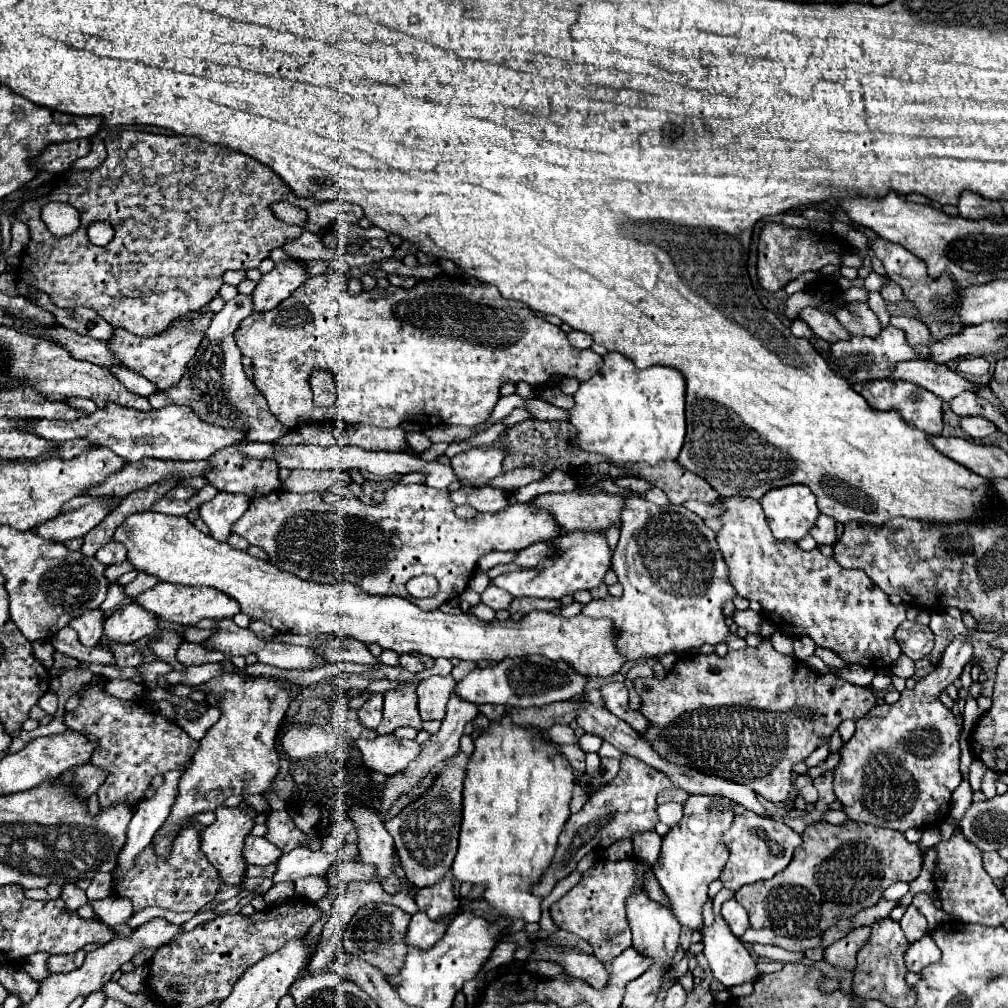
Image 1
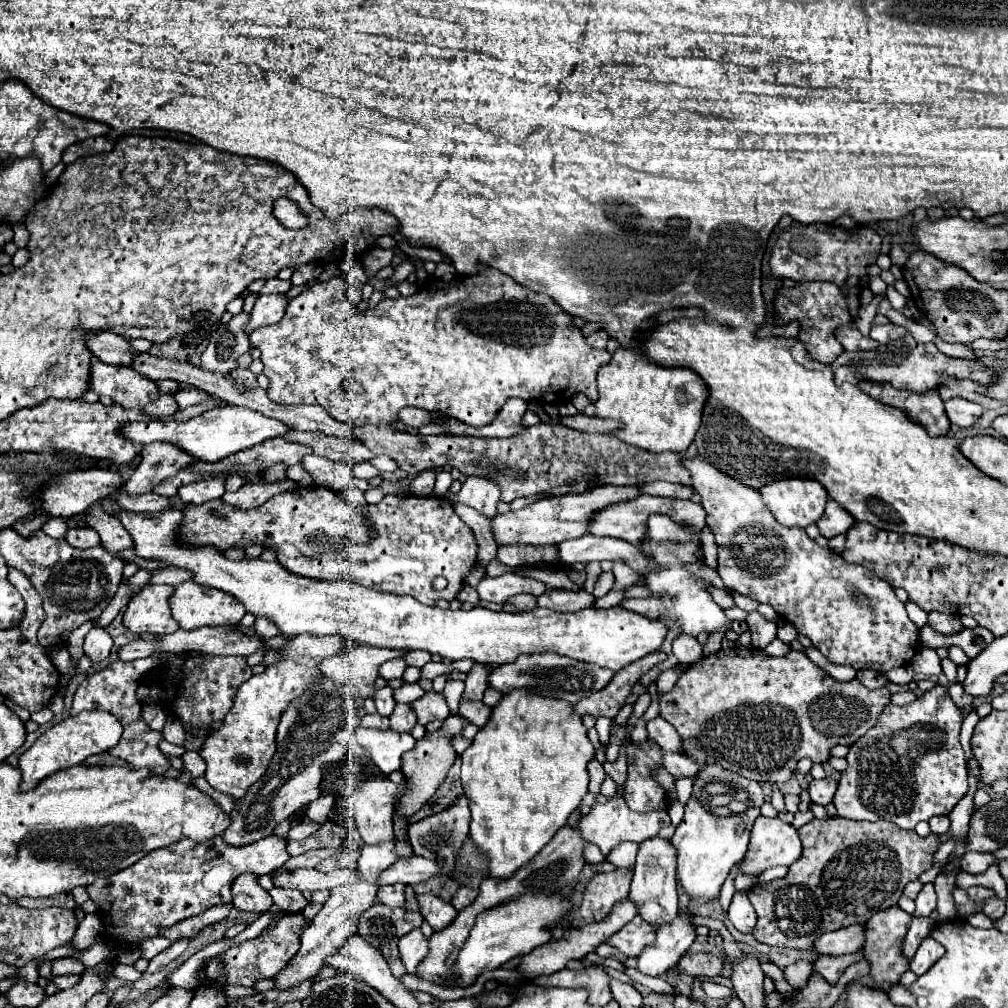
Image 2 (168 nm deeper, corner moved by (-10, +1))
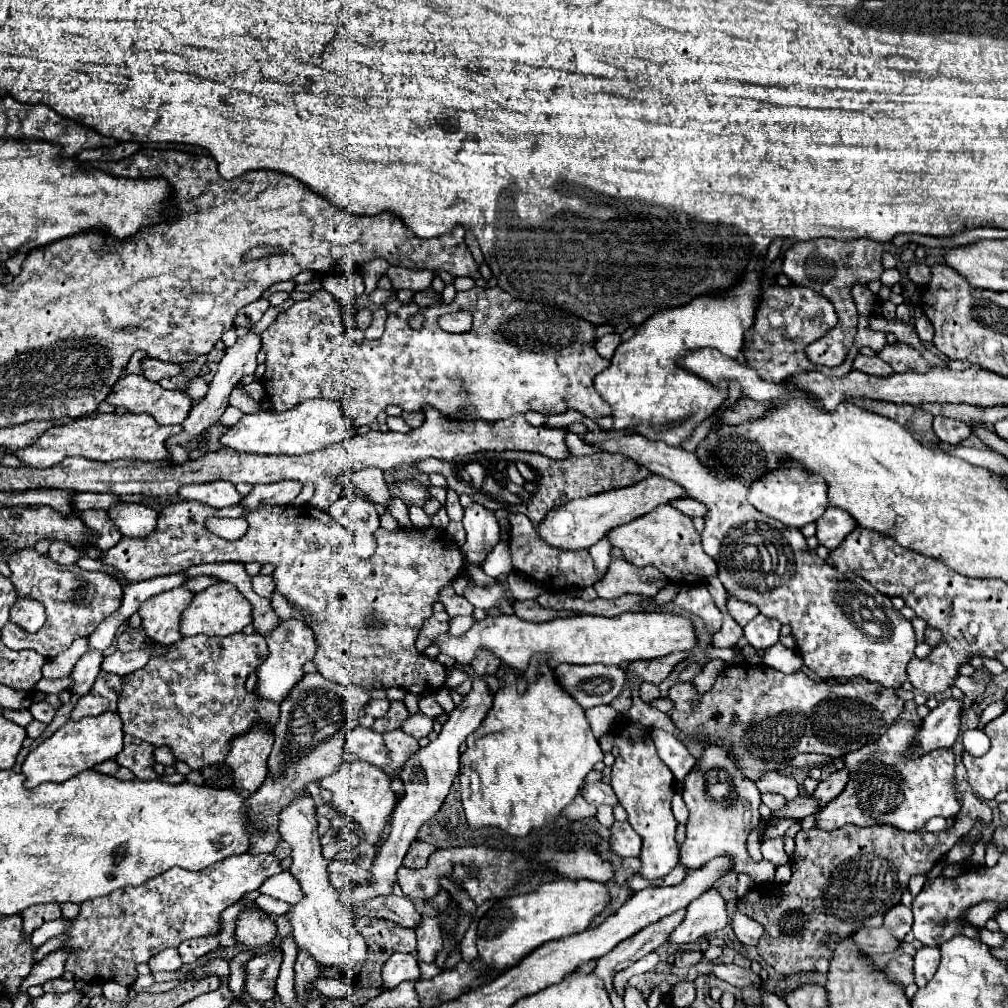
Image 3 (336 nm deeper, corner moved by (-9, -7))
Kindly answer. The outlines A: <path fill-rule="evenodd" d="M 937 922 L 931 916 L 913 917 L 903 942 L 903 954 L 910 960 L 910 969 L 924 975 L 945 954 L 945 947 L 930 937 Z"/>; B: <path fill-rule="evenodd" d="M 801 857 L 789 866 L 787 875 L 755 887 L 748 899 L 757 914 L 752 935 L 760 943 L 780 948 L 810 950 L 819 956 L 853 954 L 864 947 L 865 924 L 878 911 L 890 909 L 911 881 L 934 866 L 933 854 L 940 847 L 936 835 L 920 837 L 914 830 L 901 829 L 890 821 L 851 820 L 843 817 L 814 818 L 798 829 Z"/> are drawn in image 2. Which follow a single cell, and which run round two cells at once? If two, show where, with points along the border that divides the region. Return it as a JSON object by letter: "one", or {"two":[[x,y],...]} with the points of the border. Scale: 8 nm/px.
{"A":{"two":[[929,937],[916,948],[910,960]]},"B":{"two":[[864,925],[856,923],[837,930],[827,931],[811,944],[810,949]]}}

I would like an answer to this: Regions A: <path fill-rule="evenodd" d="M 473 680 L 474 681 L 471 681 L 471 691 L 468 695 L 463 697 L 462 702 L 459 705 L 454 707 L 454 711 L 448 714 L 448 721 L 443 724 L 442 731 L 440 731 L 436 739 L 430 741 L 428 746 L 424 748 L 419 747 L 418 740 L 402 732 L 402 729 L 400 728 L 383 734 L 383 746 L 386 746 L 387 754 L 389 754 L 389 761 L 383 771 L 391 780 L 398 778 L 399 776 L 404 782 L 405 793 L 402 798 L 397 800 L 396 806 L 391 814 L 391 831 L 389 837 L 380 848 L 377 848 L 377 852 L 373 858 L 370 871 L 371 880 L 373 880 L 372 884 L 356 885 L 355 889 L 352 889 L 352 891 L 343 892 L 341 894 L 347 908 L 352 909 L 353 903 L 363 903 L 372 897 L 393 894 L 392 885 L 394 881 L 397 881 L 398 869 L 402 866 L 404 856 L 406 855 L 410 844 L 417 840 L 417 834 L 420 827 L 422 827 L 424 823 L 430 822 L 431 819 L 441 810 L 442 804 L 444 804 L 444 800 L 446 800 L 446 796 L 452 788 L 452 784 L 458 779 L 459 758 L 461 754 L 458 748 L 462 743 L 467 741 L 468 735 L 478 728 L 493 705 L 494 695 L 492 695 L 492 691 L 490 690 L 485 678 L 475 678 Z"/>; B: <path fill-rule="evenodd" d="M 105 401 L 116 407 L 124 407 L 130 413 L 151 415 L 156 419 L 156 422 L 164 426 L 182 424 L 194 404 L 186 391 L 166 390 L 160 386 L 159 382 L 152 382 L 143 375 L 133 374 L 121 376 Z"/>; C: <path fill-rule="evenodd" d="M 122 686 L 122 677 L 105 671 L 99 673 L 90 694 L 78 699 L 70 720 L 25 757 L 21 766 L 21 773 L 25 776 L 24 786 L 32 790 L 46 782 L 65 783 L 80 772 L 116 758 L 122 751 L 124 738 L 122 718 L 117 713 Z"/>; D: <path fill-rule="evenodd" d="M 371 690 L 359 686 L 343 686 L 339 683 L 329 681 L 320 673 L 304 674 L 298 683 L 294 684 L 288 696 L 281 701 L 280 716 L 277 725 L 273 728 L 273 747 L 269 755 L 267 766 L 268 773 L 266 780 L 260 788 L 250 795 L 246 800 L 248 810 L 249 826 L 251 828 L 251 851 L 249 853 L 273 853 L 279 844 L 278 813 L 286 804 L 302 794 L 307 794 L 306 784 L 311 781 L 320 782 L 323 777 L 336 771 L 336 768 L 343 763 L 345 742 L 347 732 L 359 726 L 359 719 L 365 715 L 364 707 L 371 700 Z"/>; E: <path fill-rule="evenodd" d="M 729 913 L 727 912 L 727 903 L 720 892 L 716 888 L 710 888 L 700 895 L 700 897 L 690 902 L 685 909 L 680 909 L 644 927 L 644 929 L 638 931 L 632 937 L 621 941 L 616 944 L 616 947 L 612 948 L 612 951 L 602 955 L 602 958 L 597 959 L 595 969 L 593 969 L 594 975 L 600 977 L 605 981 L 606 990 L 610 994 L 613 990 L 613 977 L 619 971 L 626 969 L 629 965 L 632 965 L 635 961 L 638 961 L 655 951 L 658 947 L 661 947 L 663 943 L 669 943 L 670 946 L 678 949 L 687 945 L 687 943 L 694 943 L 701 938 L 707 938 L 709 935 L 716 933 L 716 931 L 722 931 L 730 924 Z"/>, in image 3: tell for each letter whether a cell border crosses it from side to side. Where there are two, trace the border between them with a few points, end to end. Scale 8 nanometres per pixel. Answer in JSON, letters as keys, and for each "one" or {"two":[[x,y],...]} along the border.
{"A":{"two":[[420,748],[405,761],[400,775]]},"B":"one","C":{"two":[[116,712],[105,710],[99,714],[84,716],[77,720],[70,718]]},"D":"one","E":{"two":[[686,908],[684,917],[669,935],[667,942]]}}

